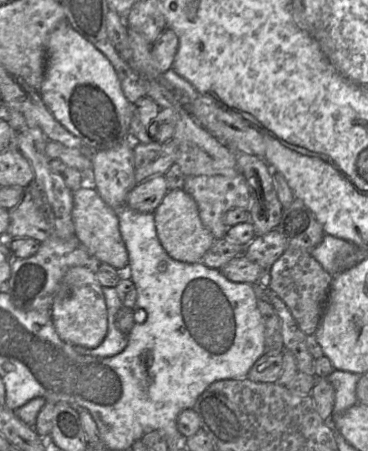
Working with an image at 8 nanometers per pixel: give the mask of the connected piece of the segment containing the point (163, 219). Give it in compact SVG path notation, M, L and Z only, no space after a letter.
M168 190L153 212L158 239L166 253L174 260L189 264L202 261L215 238L202 224L195 200L184 190Z

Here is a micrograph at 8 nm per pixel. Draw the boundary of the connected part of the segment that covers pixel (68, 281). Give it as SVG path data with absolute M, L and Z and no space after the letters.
M73 266L65 273L51 307L56 332L73 346L95 348L107 335L108 312L103 287L96 279L94 266Z

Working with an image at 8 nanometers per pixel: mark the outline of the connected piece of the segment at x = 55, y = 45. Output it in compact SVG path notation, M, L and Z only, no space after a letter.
M67 20L61 22L48 37L46 70L40 94L55 119L83 140L93 153L111 149L130 139L132 104L123 94L114 67Z

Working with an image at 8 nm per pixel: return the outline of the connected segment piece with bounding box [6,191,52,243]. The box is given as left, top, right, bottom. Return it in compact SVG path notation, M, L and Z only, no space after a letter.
M26 191L21 202L16 207L9 210L9 216L10 223L6 234L10 238L30 237L41 243L52 234L52 226L44 215L44 212L38 208L30 197L28 197Z

